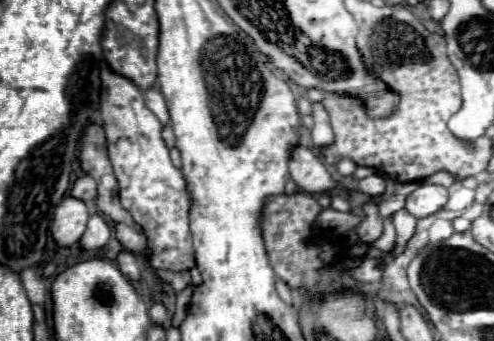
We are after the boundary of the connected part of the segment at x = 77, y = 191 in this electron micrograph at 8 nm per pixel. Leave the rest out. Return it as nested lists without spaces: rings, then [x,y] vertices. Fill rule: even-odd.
[[[85,174],[85,176],[77,178],[77,182],[73,184],[71,194],[73,194],[75,198],[81,198],[83,202],[93,200],[93,198],[97,198],[97,182],[95,182],[91,176]]]

